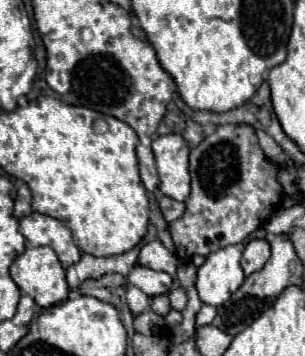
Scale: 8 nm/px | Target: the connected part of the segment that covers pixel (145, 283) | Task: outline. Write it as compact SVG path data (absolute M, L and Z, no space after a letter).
M135 266L131 270L131 276L129 276L129 282L135 284L137 288L141 288L147 296L161 296L161 294L167 294L173 286L173 278L165 272L155 272L151 268L143 268L143 266Z

